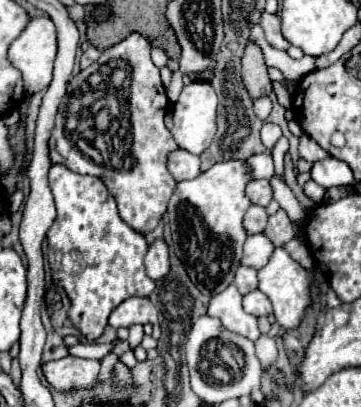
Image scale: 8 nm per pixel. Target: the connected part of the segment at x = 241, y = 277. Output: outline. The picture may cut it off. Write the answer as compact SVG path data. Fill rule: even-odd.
M240 267L236 271L236 277L234 277L234 283L238 287L238 291L242 295L258 289L258 277L256 277L256 271L252 271L252 267Z

